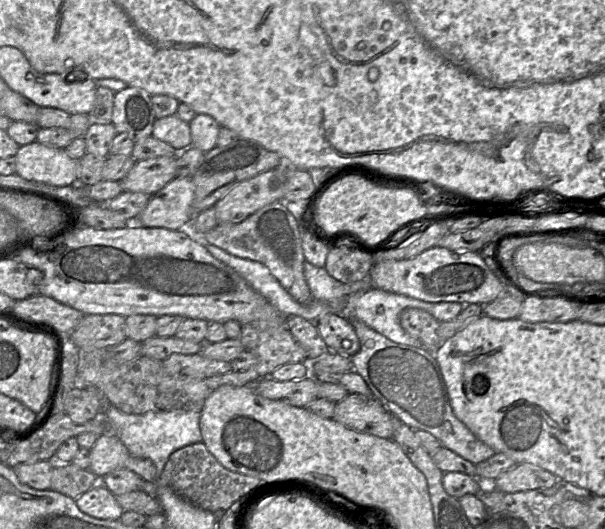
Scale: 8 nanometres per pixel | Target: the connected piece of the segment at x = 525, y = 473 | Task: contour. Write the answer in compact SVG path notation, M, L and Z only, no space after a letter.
M531 463L516 464L496 479L496 489L503 493L516 493L534 489L550 488L558 477L553 473Z

